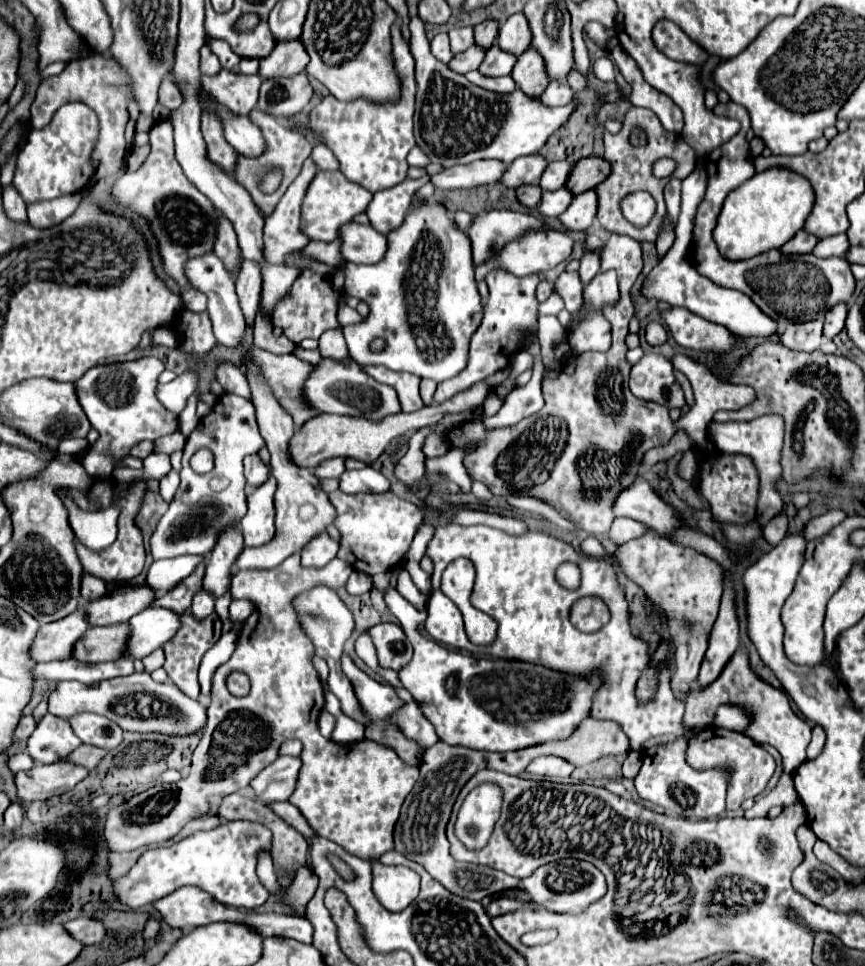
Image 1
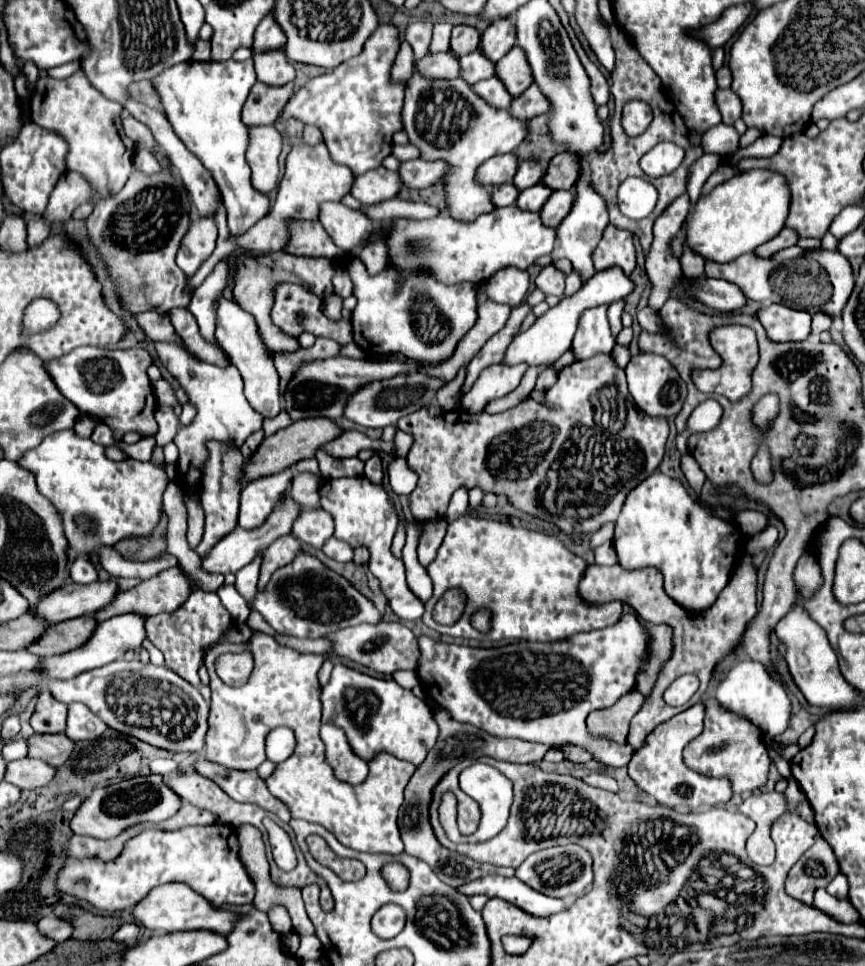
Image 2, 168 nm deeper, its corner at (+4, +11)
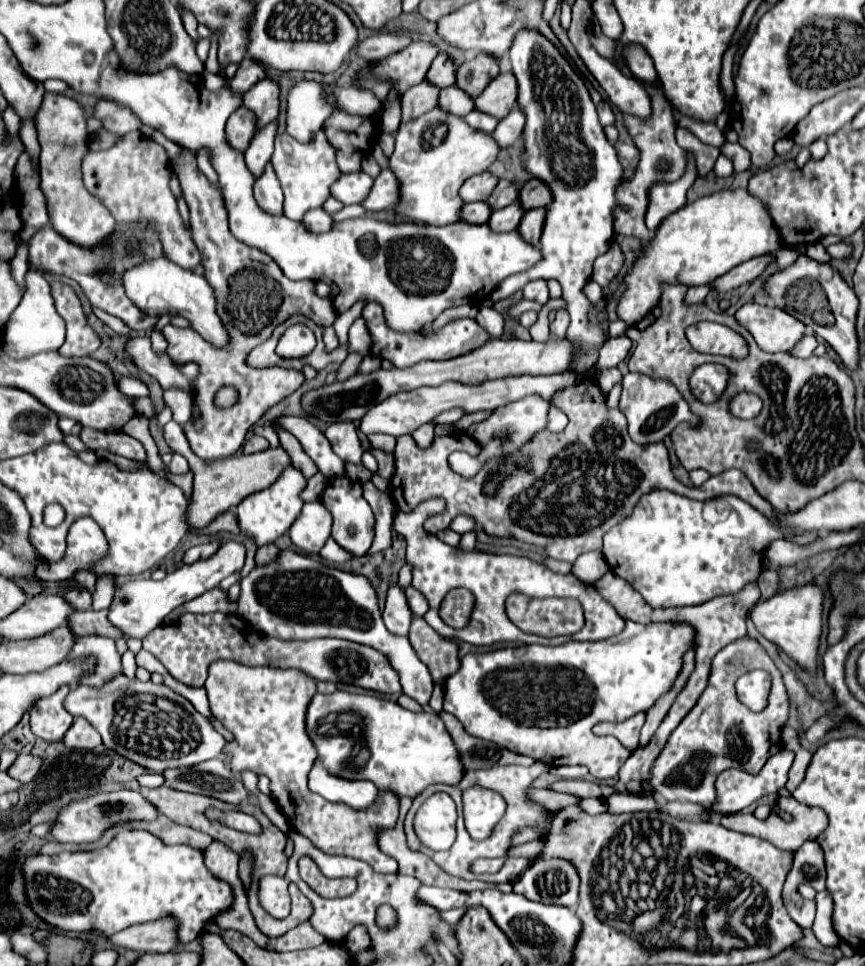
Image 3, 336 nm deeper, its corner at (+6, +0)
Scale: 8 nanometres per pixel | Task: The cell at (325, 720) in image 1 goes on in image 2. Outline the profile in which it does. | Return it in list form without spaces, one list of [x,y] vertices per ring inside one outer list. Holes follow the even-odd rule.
[[[333,724],[321,726],[321,740],[325,744],[325,760],[333,768],[335,778],[349,784],[361,784],[367,774],[369,766],[365,760],[357,758],[345,738],[345,732]]]

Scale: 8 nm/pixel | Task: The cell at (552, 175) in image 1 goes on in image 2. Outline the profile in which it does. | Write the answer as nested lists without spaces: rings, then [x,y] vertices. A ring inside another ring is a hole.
[[[525,160],[517,168],[517,174],[513,178],[513,186],[517,186],[517,190],[525,190],[529,186],[535,186],[535,184],[541,182],[543,172],[545,172],[545,168],[539,162]]]

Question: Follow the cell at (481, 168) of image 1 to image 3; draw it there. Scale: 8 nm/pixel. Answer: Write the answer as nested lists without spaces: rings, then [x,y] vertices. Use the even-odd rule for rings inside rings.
[[[383,169],[381,175],[375,179],[375,185],[371,193],[367,195],[367,201],[363,201],[363,207],[369,211],[383,211],[389,207],[395,207],[399,201],[399,179],[393,175],[391,169]]]

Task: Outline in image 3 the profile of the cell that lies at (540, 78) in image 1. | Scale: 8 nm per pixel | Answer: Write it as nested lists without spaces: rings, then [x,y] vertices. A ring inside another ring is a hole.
[[[511,71],[499,73],[475,99],[475,107],[503,119],[517,105],[517,81]]]

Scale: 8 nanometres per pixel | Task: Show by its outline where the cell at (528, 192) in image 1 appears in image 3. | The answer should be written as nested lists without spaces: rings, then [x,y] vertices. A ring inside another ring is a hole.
[[[467,203],[463,207],[463,221],[475,221],[475,223],[483,223],[489,221],[493,209],[489,203]]]

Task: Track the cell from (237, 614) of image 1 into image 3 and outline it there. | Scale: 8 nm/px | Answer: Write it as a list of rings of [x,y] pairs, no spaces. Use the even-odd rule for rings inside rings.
[[[289,467],[287,471],[283,471],[283,475],[279,477],[279,481],[275,485],[243,499],[237,507],[237,523],[239,523],[241,537],[253,539],[253,543],[257,547],[263,547],[263,545],[273,543],[275,539],[279,539],[291,527],[291,523],[299,515],[299,509],[303,507],[303,503],[299,499],[299,493],[303,491],[305,483],[307,481],[301,475],[301,471],[297,471],[295,467]]]

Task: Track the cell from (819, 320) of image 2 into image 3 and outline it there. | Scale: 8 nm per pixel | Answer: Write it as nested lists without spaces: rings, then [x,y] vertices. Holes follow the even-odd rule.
[[[809,333],[799,341],[799,345],[795,345],[795,349],[791,353],[797,357],[809,357],[815,351],[815,347],[817,347],[817,337]]]

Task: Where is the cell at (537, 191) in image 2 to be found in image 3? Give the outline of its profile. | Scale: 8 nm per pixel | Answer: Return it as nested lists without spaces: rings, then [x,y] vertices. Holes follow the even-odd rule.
[[[519,201],[515,205],[509,205],[507,209],[499,209],[491,215],[491,221],[489,225],[495,225],[495,229],[503,229],[503,231],[511,231],[511,229],[517,229],[521,219],[525,215],[525,209],[523,205],[519,205]]]

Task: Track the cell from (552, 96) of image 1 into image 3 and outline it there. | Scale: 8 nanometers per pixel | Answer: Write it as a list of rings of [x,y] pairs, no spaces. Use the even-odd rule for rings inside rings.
[[[515,107],[507,117],[499,121],[497,129],[493,131],[493,137],[495,141],[499,141],[499,147],[511,147],[523,137],[523,129],[525,129],[525,115],[519,107]]]

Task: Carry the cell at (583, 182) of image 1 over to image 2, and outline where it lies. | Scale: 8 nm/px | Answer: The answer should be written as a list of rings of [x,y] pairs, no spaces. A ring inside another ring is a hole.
[[[555,154],[549,160],[549,166],[541,178],[541,184],[549,186],[551,190],[571,190],[577,176],[579,176],[579,166],[577,166],[577,156],[575,154]]]

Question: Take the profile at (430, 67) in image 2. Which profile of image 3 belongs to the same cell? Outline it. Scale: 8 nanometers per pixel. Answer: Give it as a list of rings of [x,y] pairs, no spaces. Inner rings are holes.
[[[425,79],[419,85],[413,85],[411,89],[407,89],[401,97],[401,107],[403,107],[401,121],[411,121],[421,113],[427,113],[429,109],[433,109],[439,101],[439,91],[441,89],[437,85]]]

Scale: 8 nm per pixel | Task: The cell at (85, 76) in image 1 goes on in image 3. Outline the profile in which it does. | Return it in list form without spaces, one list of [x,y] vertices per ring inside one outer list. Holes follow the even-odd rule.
[[[45,93],[35,115],[35,125],[41,143],[41,189],[47,197],[51,225],[57,233],[67,237],[69,241],[75,241],[77,245],[99,245],[111,233],[111,229],[115,229],[115,219],[111,217],[111,211],[103,205],[103,201],[83,185],[81,161],[89,151],[87,115],[83,105],[59,93]]]

